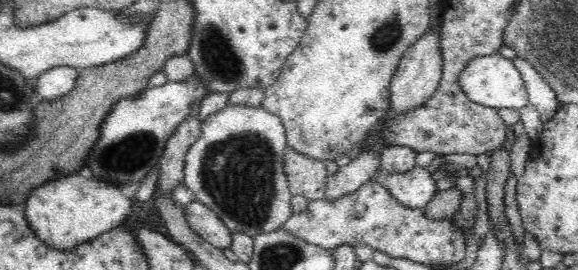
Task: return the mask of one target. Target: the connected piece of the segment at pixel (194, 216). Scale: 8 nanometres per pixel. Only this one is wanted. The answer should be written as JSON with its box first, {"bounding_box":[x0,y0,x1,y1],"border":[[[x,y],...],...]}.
{"bounding_box":[185,201,232,249],"border":[[[194,201],[185,206],[185,216],[192,230],[206,242],[220,249],[231,248],[232,231],[208,206]]]}

